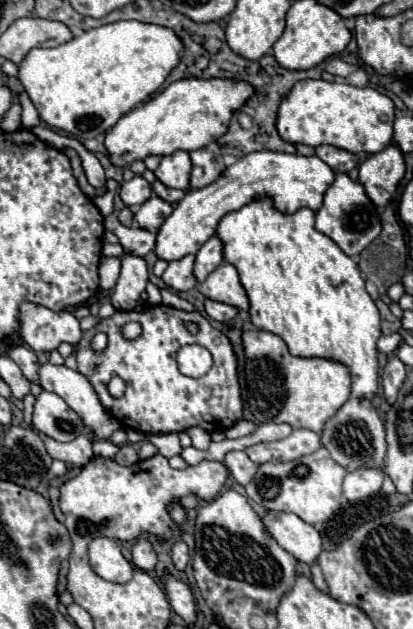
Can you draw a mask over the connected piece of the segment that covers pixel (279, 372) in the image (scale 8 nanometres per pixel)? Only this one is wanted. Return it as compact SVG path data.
M245 331L245 387L247 403L255 421L289 423L321 435L323 425L351 395L351 373L347 365L319 357L293 357L279 335L269 331Z

